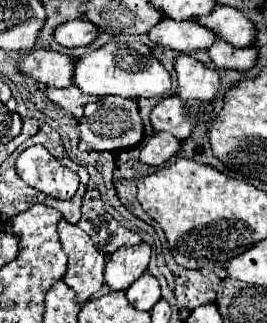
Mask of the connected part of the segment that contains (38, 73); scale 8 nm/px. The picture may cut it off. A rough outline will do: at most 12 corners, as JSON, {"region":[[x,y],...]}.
{"region":[[33,50],[19,70],[45,86],[73,84],[67,54]]}

